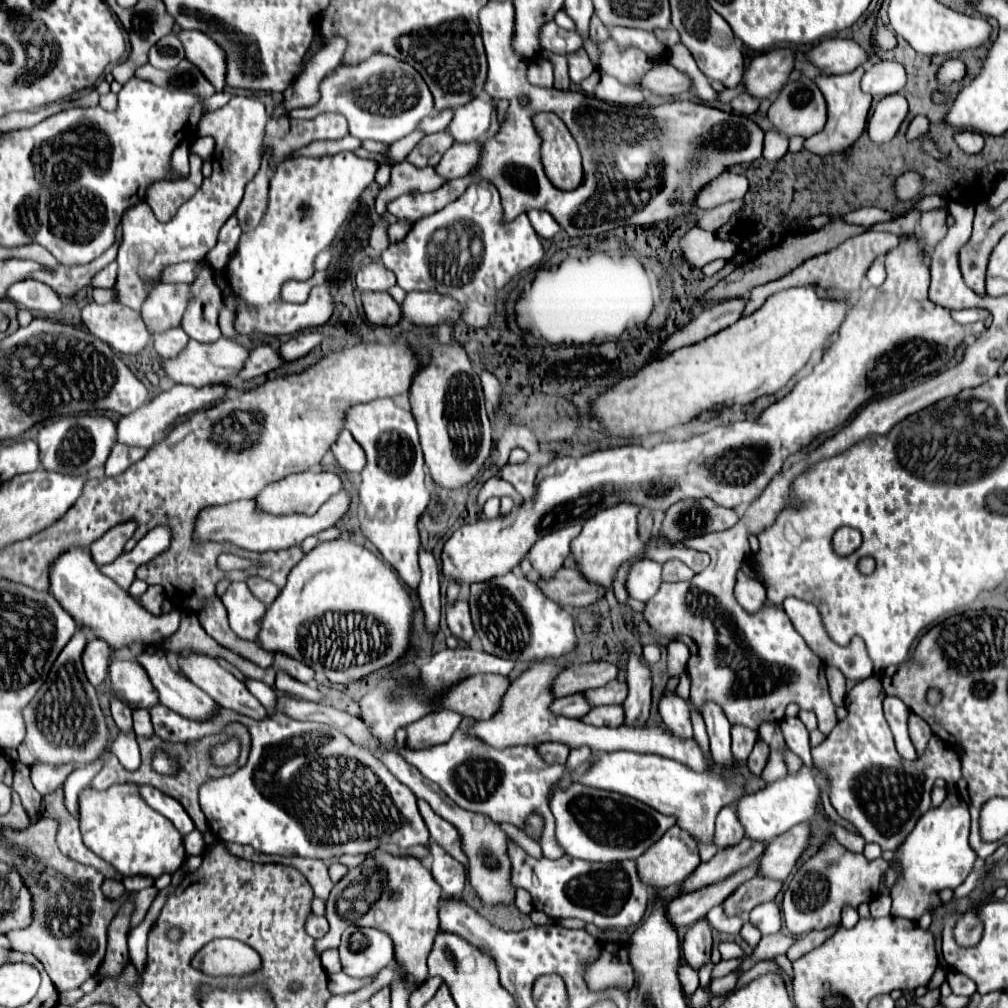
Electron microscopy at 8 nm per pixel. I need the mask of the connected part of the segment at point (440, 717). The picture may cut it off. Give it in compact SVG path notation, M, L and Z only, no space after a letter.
M452 710L432 712L412 724L406 726L406 748L424 748L440 742L448 742L448 738L456 732L462 716Z

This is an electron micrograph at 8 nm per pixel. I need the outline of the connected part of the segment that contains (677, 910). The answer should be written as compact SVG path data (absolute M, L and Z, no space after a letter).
M756 864L740 870L736 876L730 876L728 880L722 880L718 884L700 888L696 892L690 894L682 894L678 898L674 898L668 906L666 906L666 918L674 928L680 926L690 926L696 920L704 918L706 912L712 906L722 904L724 898L728 898L728 894L732 894L732 890L736 886L740 886L742 880L750 880L756 876Z

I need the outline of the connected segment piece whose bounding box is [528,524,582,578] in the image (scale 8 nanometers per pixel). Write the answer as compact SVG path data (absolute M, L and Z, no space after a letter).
M580 524L556 530L552 534L546 534L544 538L540 538L530 548L528 560L534 566L534 570L538 572L538 576L548 578L556 570L560 570L560 566L564 564L564 558L570 556L570 542L580 534L580 530L582 530Z

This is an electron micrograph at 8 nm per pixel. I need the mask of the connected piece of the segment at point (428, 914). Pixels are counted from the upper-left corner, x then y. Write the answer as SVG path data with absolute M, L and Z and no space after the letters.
M374 852L374 858L368 858L362 866L350 870L330 892L330 898L326 900L326 918L330 922L330 930L324 938L314 942L314 952L320 956L324 950L338 948L340 936L344 922L346 924L356 924L356 926L368 926L386 932L392 938L394 944L394 958L400 966L400 972L412 980L414 984L424 984L428 978L428 968L426 968L426 956L428 956L428 946L432 946L432 934L438 930L438 900L440 900L442 888L440 884L432 878L432 874L420 864L420 860L404 856L388 856L388 852Z

